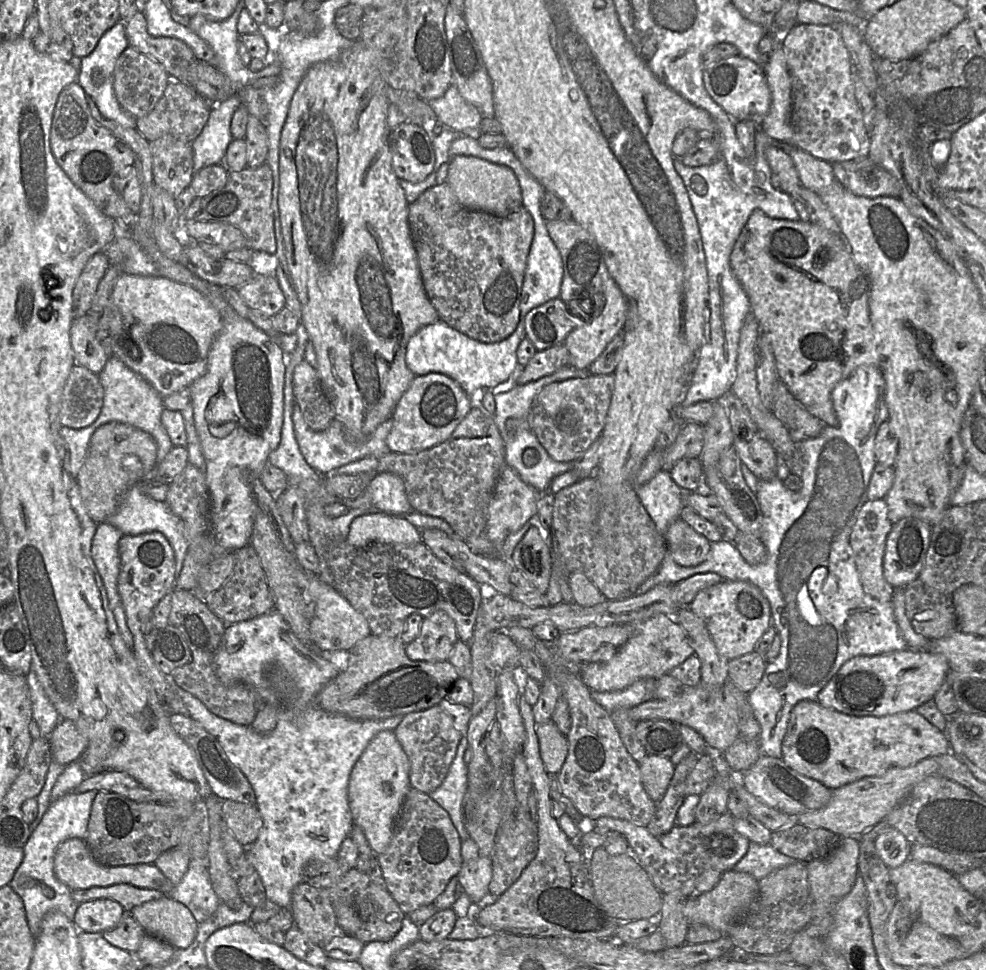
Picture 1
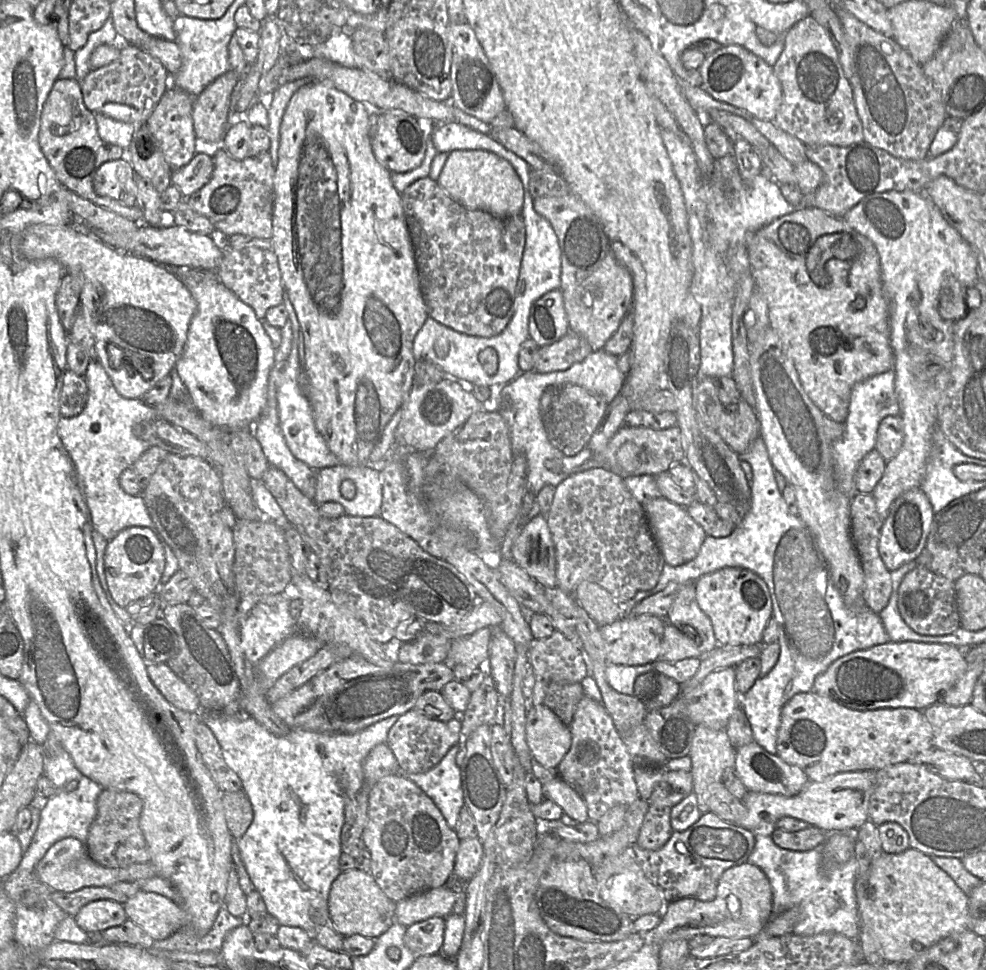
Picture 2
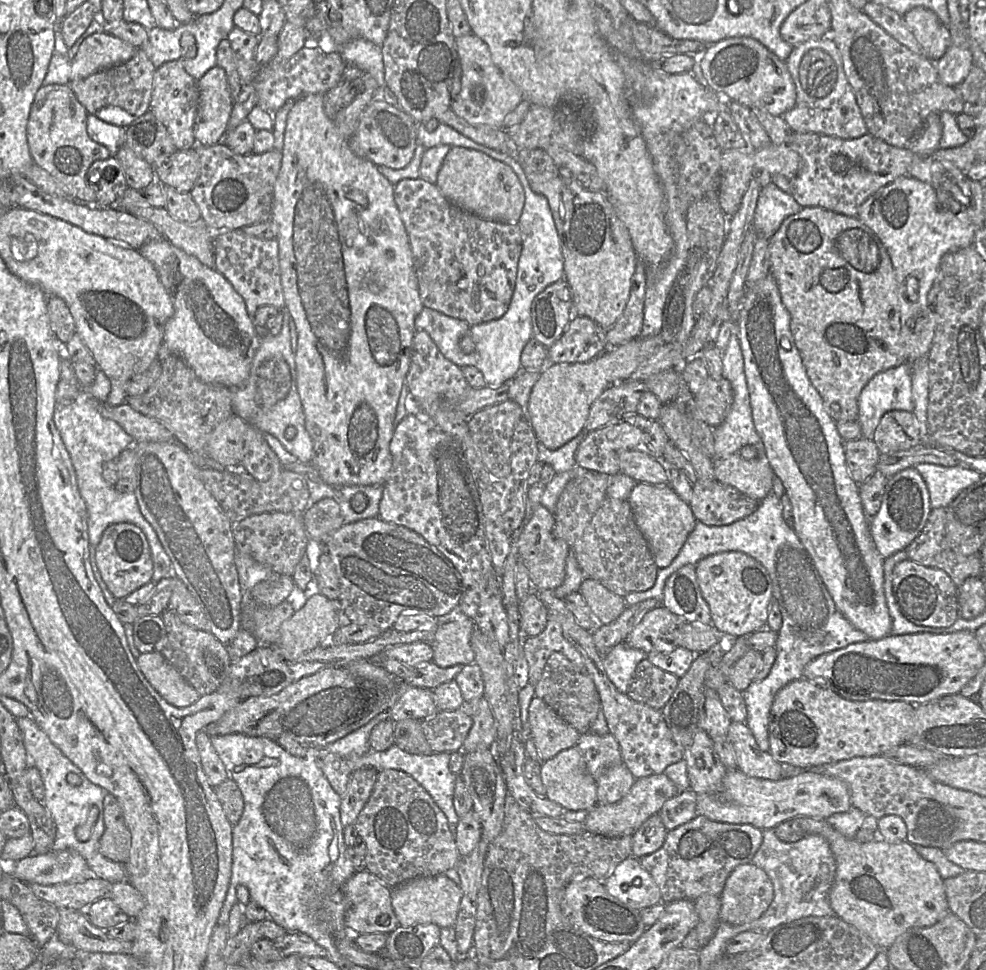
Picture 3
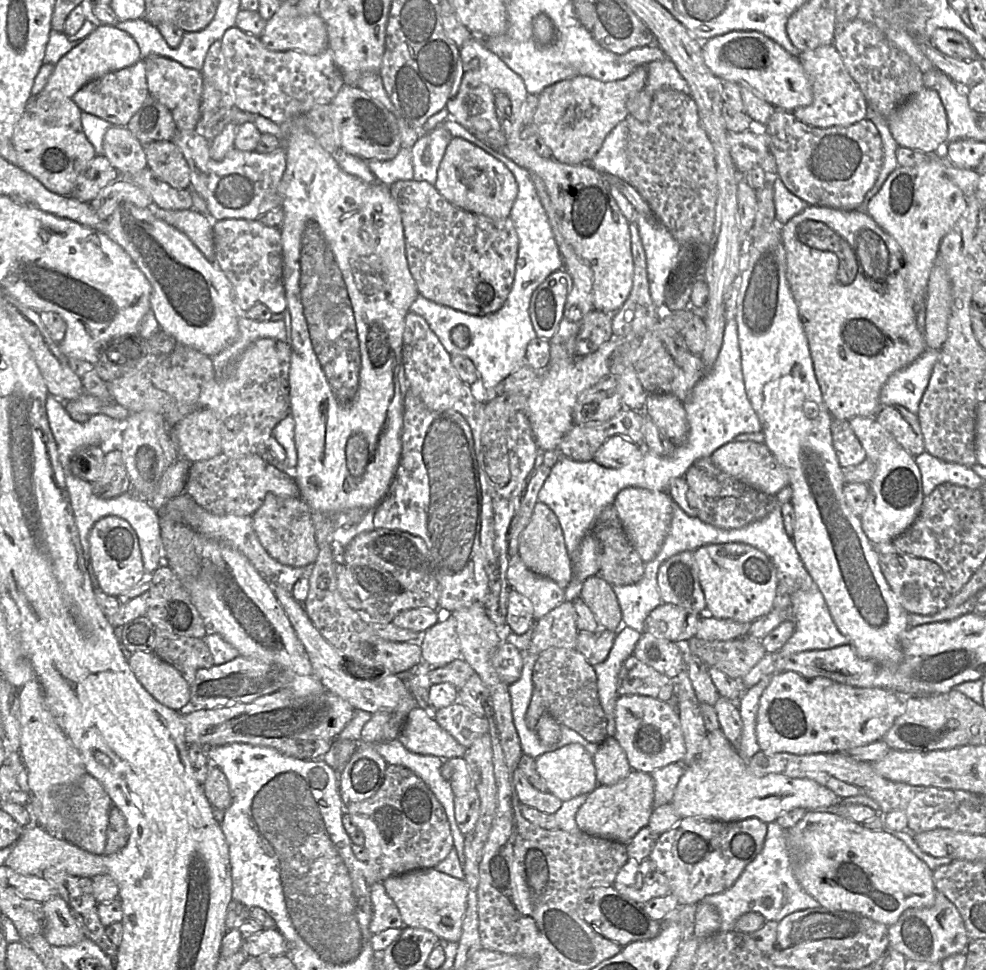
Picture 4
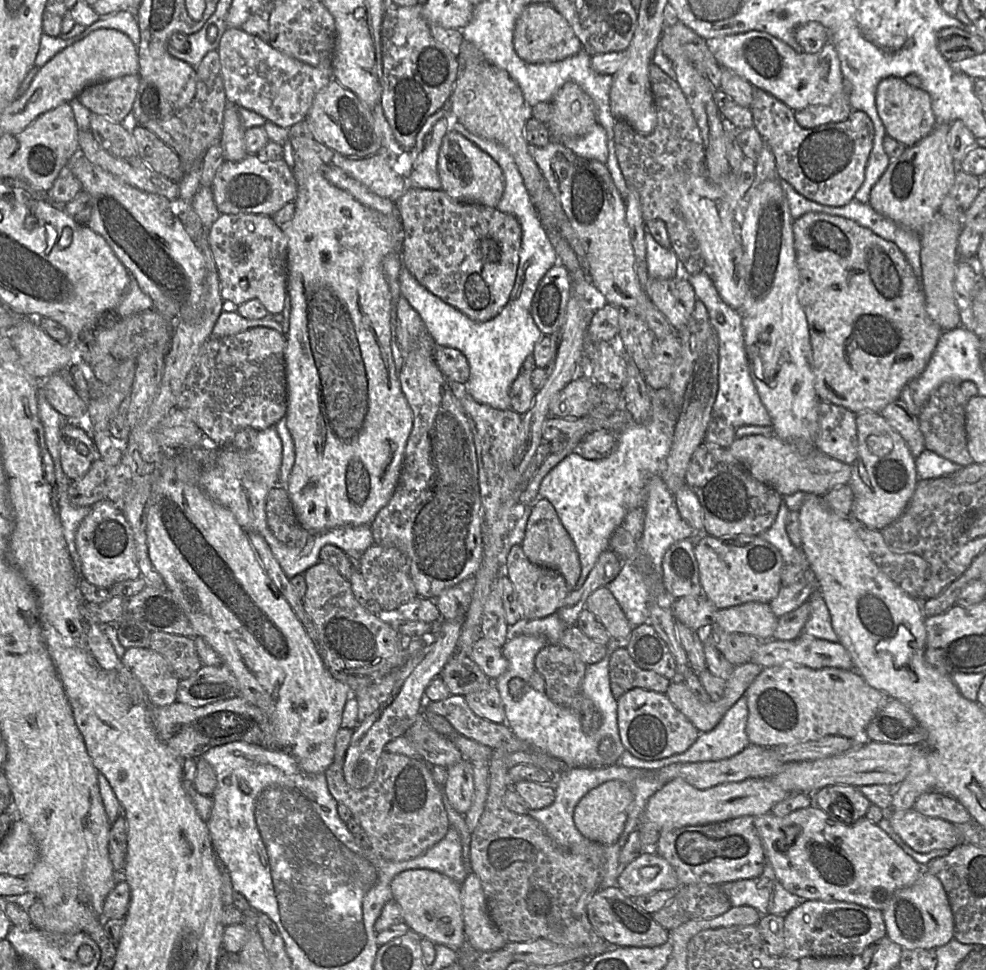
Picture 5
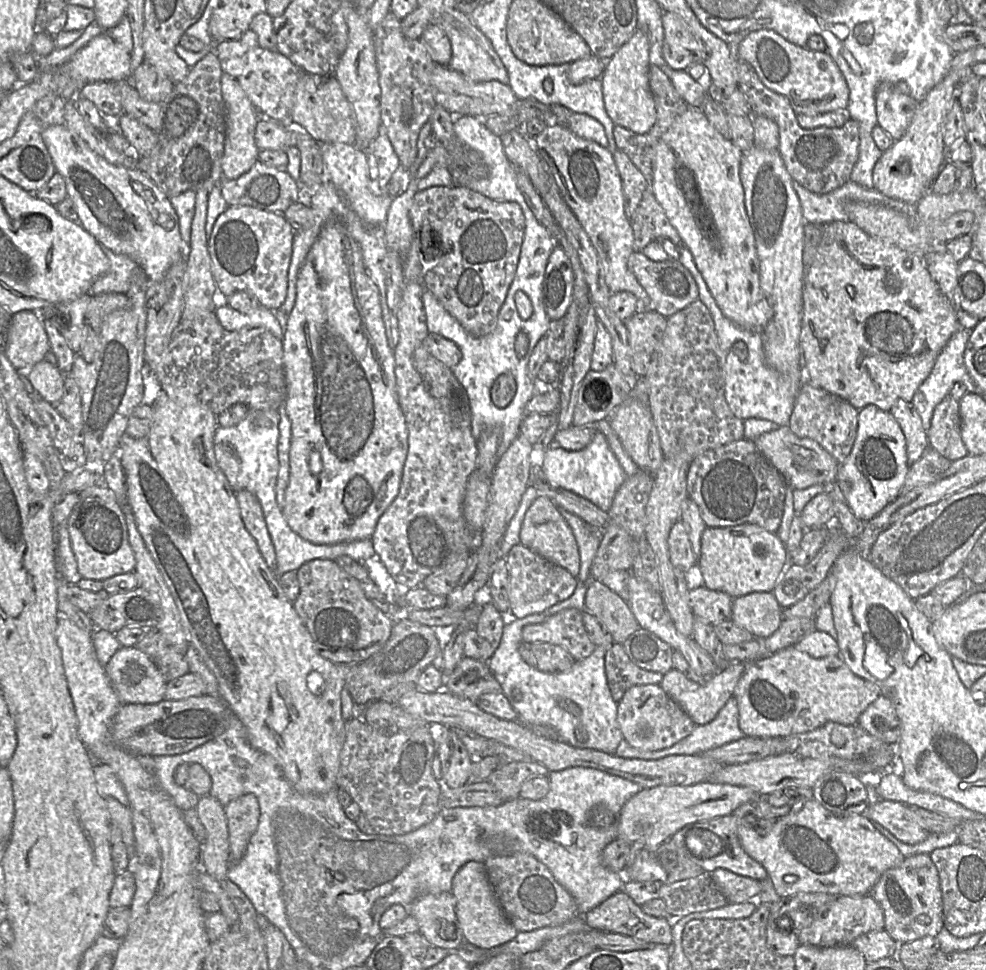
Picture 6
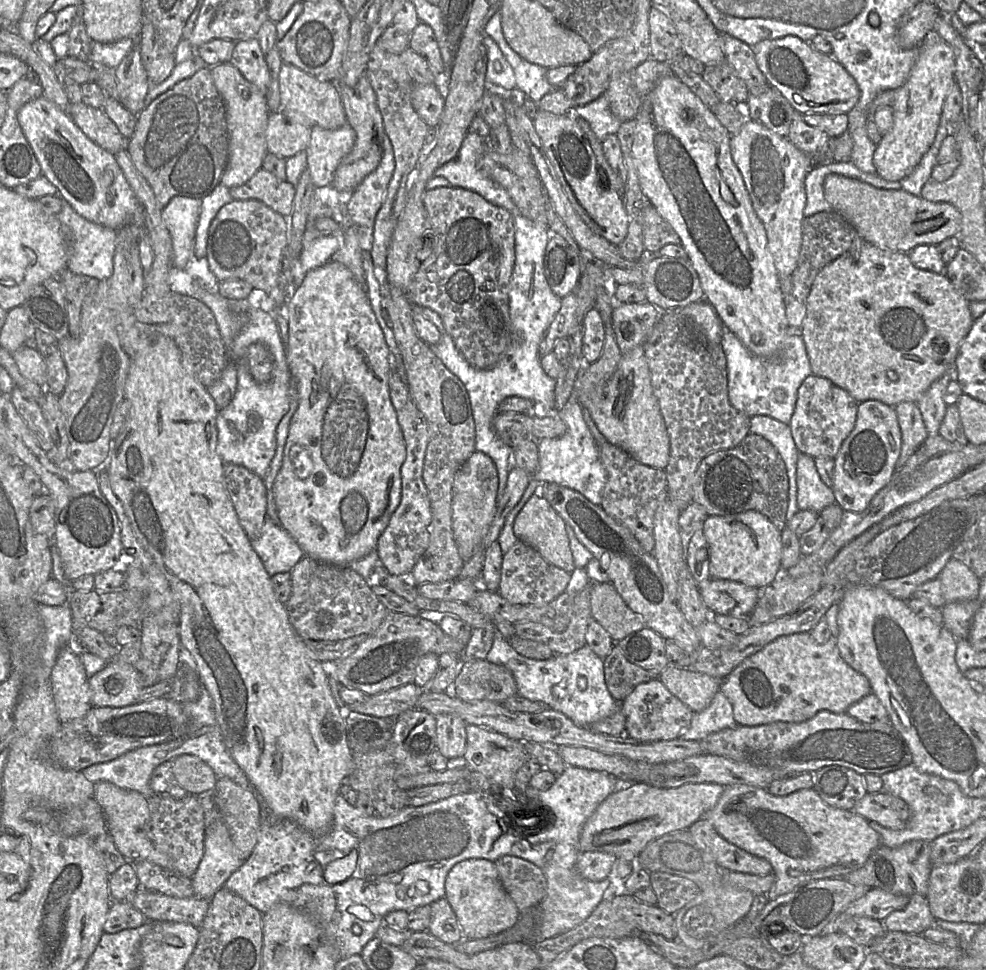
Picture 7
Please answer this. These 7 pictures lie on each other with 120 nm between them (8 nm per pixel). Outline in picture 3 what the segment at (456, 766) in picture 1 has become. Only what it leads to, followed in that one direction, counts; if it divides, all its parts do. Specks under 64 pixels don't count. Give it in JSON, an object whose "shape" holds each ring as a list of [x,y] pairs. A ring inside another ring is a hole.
{"shape":[[[394,744],[385,751],[371,749],[368,753],[360,757],[347,758],[346,760],[352,772],[363,767],[373,767],[379,772],[394,769],[410,775],[428,792],[437,806],[445,814],[448,820],[448,827],[455,836],[459,817],[454,808],[454,790],[458,775],[452,773],[449,769],[450,755],[451,753],[449,752],[436,753],[429,756],[413,755],[403,751]]]}

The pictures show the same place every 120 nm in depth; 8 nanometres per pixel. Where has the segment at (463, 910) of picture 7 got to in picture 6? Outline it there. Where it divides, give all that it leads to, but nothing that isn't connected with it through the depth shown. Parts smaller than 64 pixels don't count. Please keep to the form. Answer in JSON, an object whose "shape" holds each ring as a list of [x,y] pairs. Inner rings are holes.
{"shape":[[[469,861],[463,865],[452,880],[451,893],[456,900],[456,916],[463,932],[464,942],[489,949],[515,938],[518,931],[507,918],[497,900],[484,863]]]}

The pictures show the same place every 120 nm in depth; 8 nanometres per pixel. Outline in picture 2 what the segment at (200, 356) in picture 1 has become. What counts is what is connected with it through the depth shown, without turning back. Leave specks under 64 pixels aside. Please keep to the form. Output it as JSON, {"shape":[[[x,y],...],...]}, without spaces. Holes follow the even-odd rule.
{"shape":[[[32,224],[21,234],[20,250],[22,255],[30,260],[52,258],[58,261],[66,271],[66,274],[77,275],[82,279],[82,290],[80,294],[80,312],[84,315],[87,326],[94,337],[94,358],[106,371],[117,392],[124,398],[141,399],[160,379],[168,376],[176,366],[187,340],[190,322],[196,312],[197,304],[188,288],[169,267],[156,263],[152,260],[138,257],[136,255],[119,251],[94,236],[88,236],[74,230],[70,226],[56,226],[49,224]]]}

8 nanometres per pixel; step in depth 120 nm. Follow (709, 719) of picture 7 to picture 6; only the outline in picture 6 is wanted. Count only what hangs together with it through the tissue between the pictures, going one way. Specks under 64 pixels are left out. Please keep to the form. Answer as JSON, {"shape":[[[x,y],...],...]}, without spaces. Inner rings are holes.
{"shape":[[[732,696],[711,722],[695,725],[690,735],[669,748],[644,751],[622,739],[614,754],[622,758],[644,760],[656,760],[670,755],[703,755],[711,749],[742,739],[743,736],[739,727],[737,700]]]}

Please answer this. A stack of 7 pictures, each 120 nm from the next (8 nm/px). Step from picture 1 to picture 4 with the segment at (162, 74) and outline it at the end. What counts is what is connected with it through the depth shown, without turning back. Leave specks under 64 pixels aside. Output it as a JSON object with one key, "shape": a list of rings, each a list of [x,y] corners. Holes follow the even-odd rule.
{"shape":[[[140,59],[132,66],[89,81],[73,95],[72,99],[82,112],[102,118],[112,125],[124,127],[142,107],[148,95],[145,63]]]}

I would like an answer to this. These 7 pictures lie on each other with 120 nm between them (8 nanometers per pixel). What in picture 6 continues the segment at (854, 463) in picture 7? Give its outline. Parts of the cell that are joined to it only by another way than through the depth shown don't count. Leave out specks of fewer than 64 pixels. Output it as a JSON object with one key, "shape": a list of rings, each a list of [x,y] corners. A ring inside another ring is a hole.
{"shape":[[[867,405],[858,411],[856,438],[846,460],[840,464],[837,484],[845,497],[847,505],[856,518],[867,522],[878,515],[900,494],[909,469],[906,440],[904,434],[889,411],[883,411],[874,405]]]}

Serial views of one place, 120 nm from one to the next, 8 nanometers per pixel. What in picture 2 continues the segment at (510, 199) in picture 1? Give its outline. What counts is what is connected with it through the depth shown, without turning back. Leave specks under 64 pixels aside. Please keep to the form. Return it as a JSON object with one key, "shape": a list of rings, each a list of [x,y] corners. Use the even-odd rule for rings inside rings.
{"shape":[[[454,150],[438,179],[440,187],[456,202],[471,210],[481,210],[499,218],[521,214],[524,203],[522,182],[513,166],[485,150]]]}

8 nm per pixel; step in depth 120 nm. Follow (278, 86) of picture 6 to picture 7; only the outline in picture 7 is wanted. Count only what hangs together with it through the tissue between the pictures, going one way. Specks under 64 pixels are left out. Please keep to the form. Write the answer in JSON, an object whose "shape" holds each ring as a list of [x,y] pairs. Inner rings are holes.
{"shape":[[[256,37],[235,42],[229,62],[266,96],[270,72]]]}

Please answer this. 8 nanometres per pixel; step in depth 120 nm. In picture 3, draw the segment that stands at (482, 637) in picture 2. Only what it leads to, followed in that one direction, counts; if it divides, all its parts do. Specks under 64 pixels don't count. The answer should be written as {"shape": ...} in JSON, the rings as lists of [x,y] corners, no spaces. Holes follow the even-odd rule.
{"shape":[[[457,611],[454,619],[440,624],[432,642],[432,662],[446,668],[453,665],[474,663],[475,654],[470,645],[470,637],[476,624],[465,614]]]}

